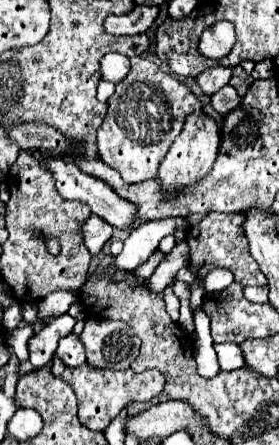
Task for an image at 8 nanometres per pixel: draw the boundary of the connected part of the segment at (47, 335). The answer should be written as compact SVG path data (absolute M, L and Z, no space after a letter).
M61 314L57 316L53 322L45 324L43 330L33 336L29 340L29 362L33 366L33 370L41 370L43 366L49 364L51 356L55 354L55 348L57 348L57 342L67 336L69 332L73 332L73 326L75 326L75 318L71 318L69 314Z

